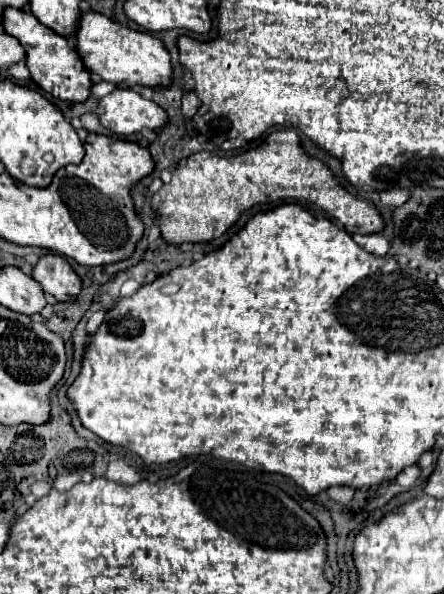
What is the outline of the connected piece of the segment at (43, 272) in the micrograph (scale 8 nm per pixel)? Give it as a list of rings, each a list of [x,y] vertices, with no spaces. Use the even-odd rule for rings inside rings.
[[[46,255],[38,261],[32,277],[40,283],[44,293],[56,301],[76,301],[82,291],[82,279],[74,273],[70,263],[58,255]]]

